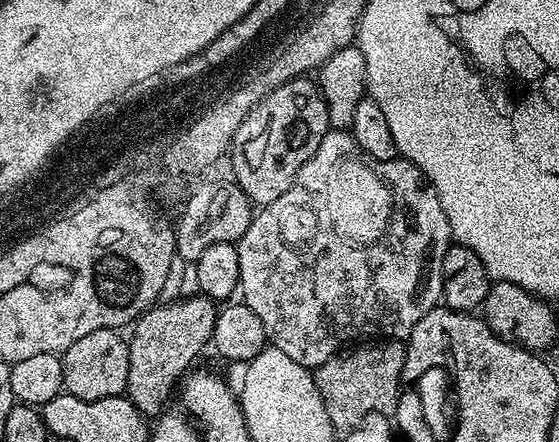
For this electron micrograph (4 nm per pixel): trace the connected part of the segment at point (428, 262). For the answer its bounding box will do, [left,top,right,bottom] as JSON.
[235,128,453,371]

